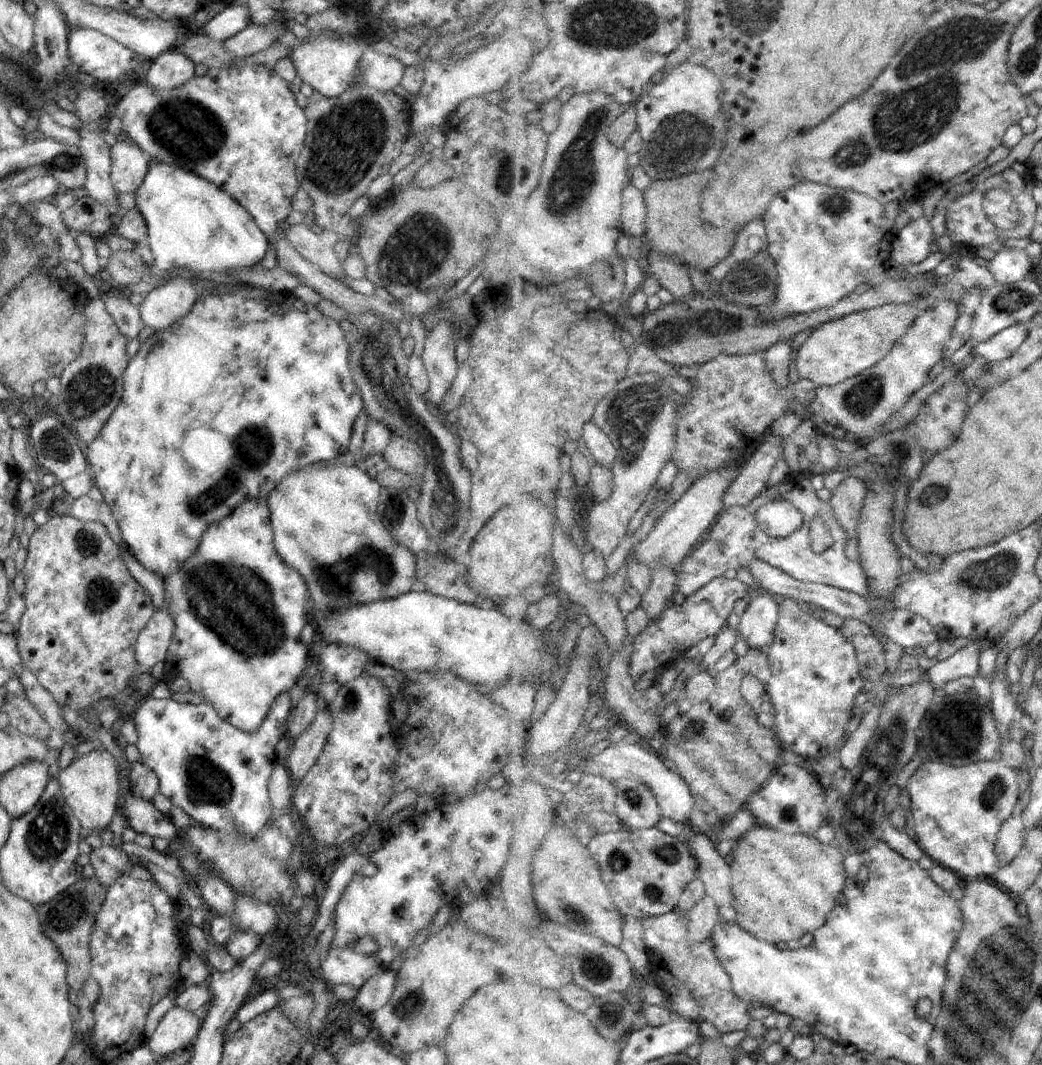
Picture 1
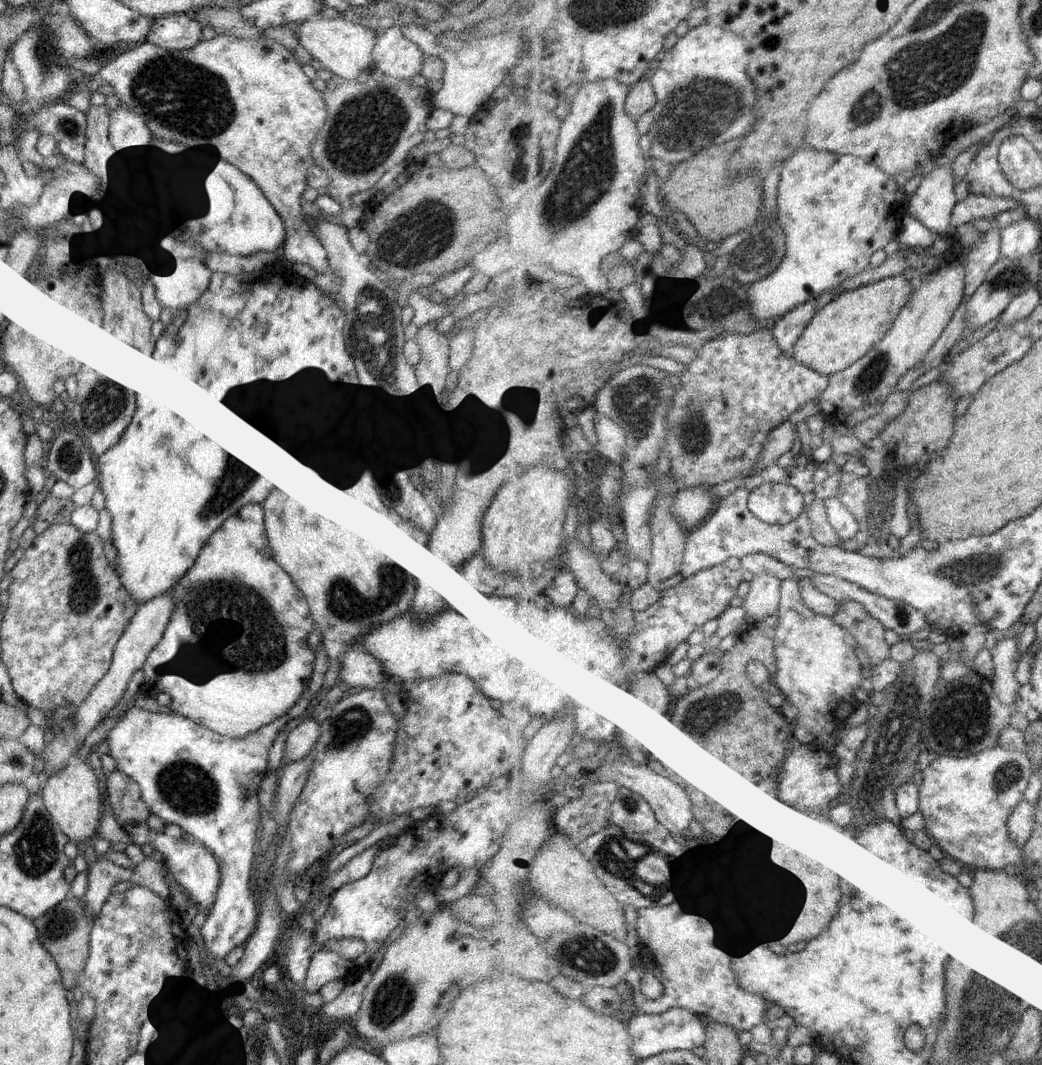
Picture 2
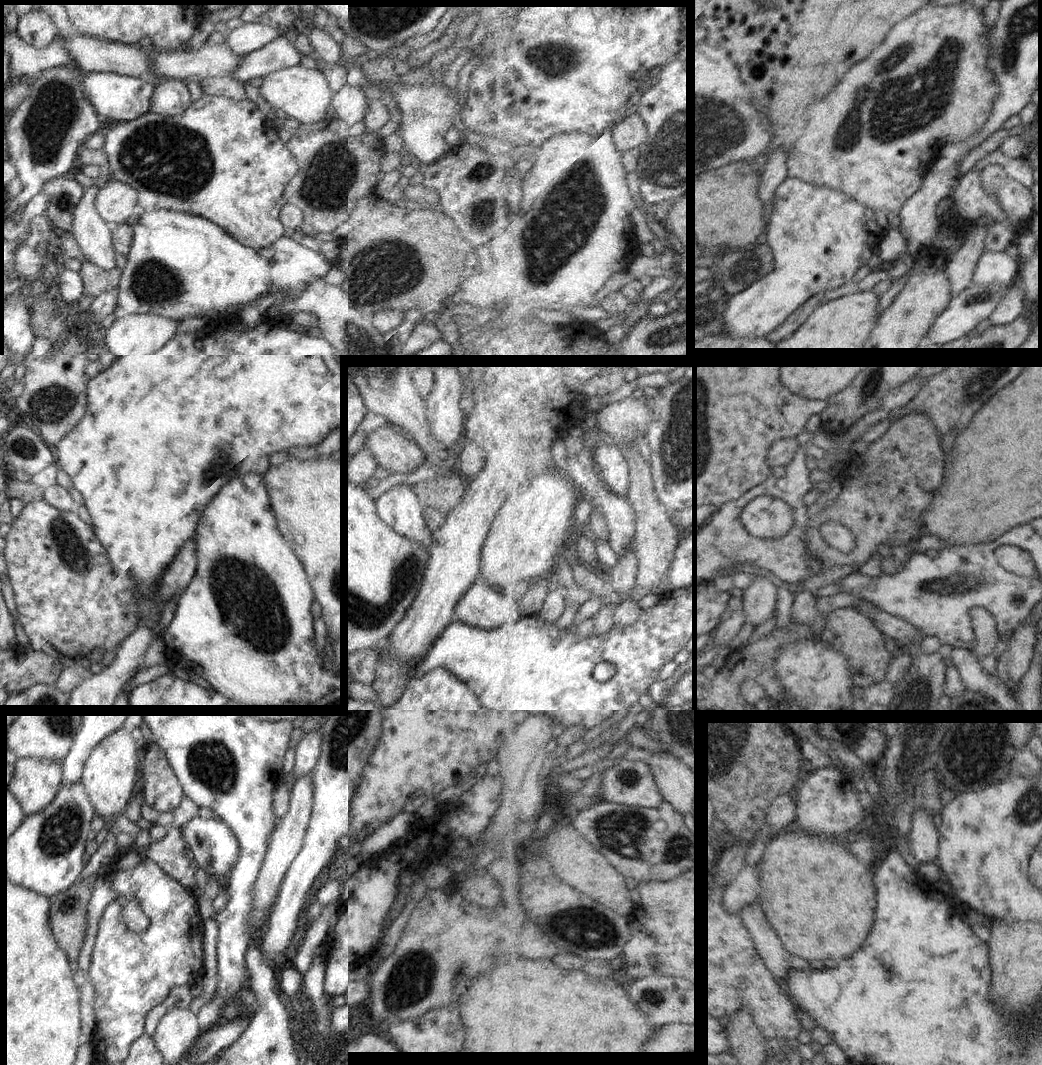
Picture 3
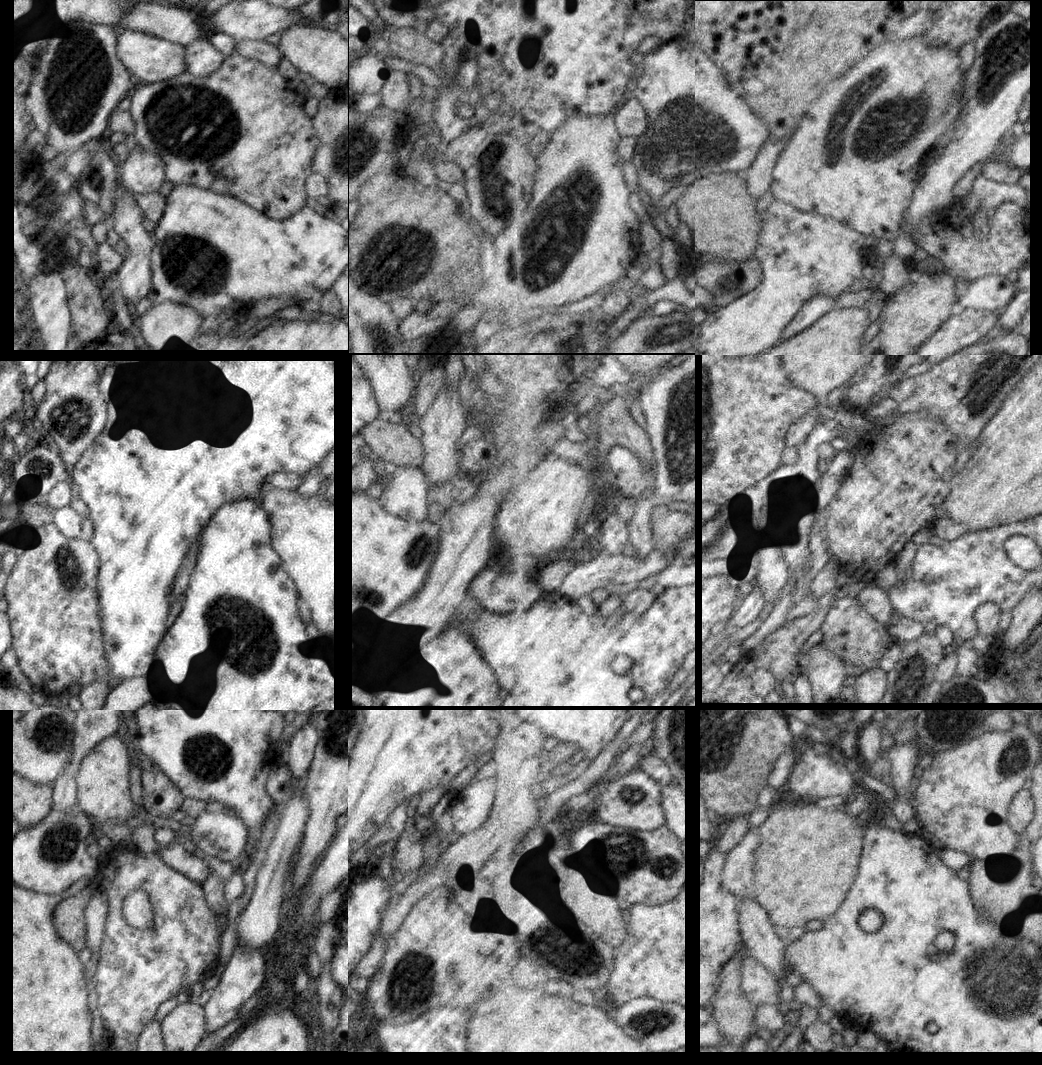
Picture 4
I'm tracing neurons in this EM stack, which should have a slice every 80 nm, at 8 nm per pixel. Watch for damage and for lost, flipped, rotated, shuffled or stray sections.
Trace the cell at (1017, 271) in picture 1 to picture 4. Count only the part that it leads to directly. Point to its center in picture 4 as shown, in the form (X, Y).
(992, 294)

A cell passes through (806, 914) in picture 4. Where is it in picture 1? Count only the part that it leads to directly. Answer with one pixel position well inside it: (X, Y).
(785, 886)

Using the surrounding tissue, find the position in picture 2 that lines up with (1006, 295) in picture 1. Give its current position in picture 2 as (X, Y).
(1013, 265)

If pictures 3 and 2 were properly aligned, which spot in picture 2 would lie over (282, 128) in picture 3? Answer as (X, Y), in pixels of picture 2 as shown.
(312, 77)

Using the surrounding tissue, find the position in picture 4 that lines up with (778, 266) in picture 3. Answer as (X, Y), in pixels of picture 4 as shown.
(767, 279)

